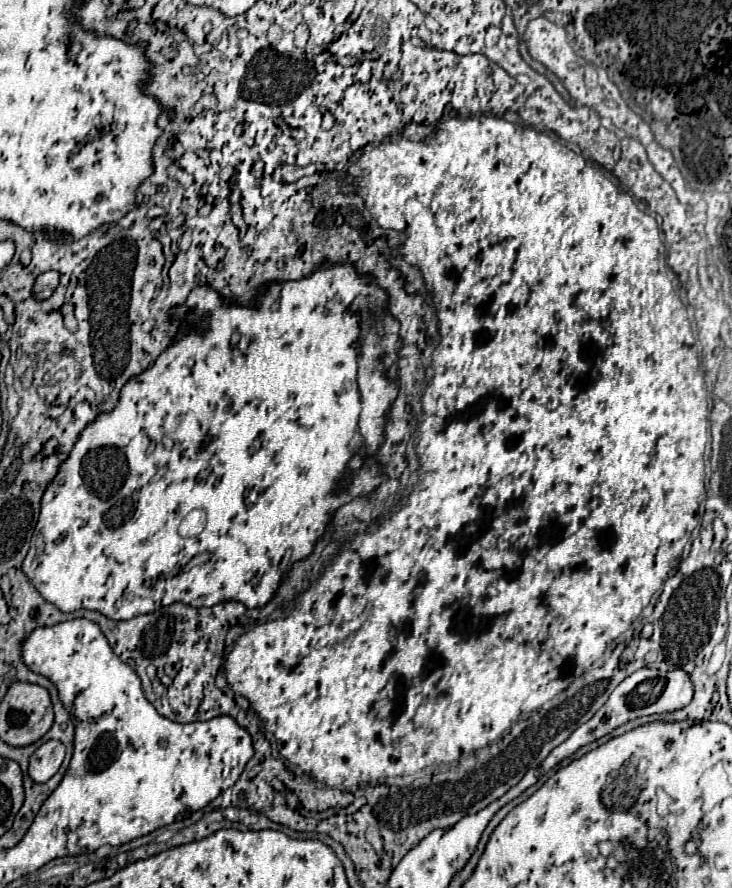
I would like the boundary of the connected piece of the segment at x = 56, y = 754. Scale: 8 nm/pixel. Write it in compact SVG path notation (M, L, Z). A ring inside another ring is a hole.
M50 739L46 743L42 743L28 761L28 775L34 783L44 783L48 781L60 767L62 759L64 759L64 745L56 739Z

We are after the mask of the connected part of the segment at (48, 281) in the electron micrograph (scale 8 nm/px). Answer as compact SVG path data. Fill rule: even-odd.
M56 271L40 273L40 277L38 277L36 285L34 285L34 299L38 299L38 301L48 299L54 293L54 289L56 289L56 285L58 284L59 274Z

